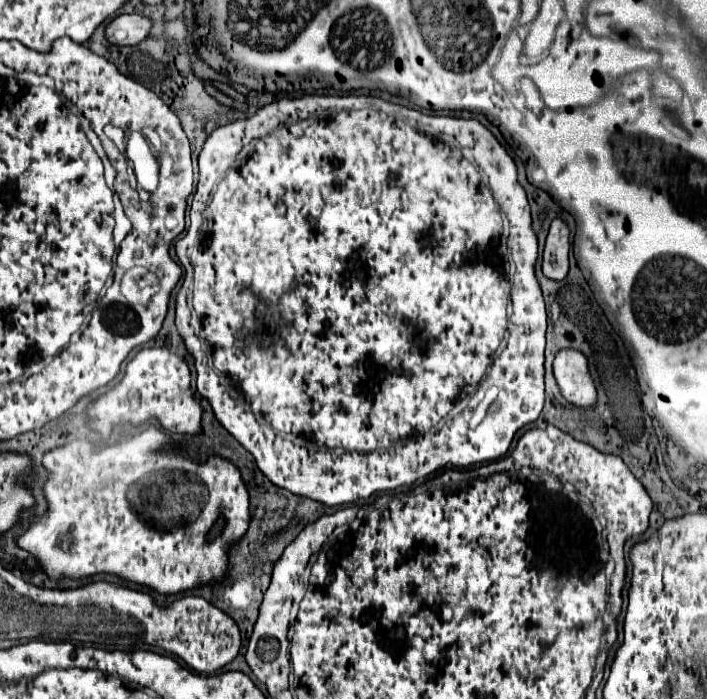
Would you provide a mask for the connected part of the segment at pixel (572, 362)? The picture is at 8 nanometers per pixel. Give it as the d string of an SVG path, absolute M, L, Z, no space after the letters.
M561 349L553 361L555 381L561 395L579 411L587 413L597 405L597 387L587 357L579 349Z

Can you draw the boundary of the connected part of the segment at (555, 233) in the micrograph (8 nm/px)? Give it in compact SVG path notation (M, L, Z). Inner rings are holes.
M553 219L545 251L543 251L543 273L549 279L561 281L569 271L569 227L563 219Z

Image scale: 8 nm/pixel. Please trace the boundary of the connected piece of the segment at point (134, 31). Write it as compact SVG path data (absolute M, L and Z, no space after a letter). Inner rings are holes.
M119 15L107 25L105 35L113 45L137 45L149 37L151 27L153 21L145 15Z

